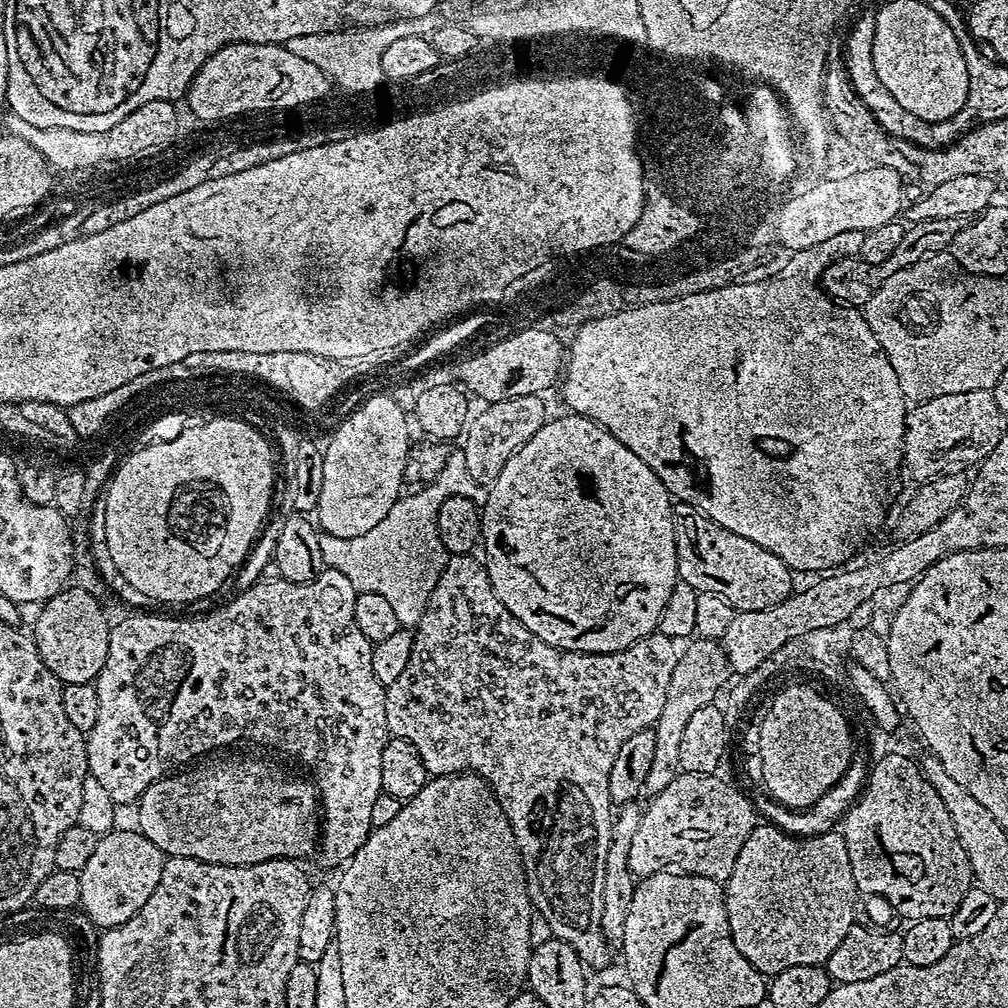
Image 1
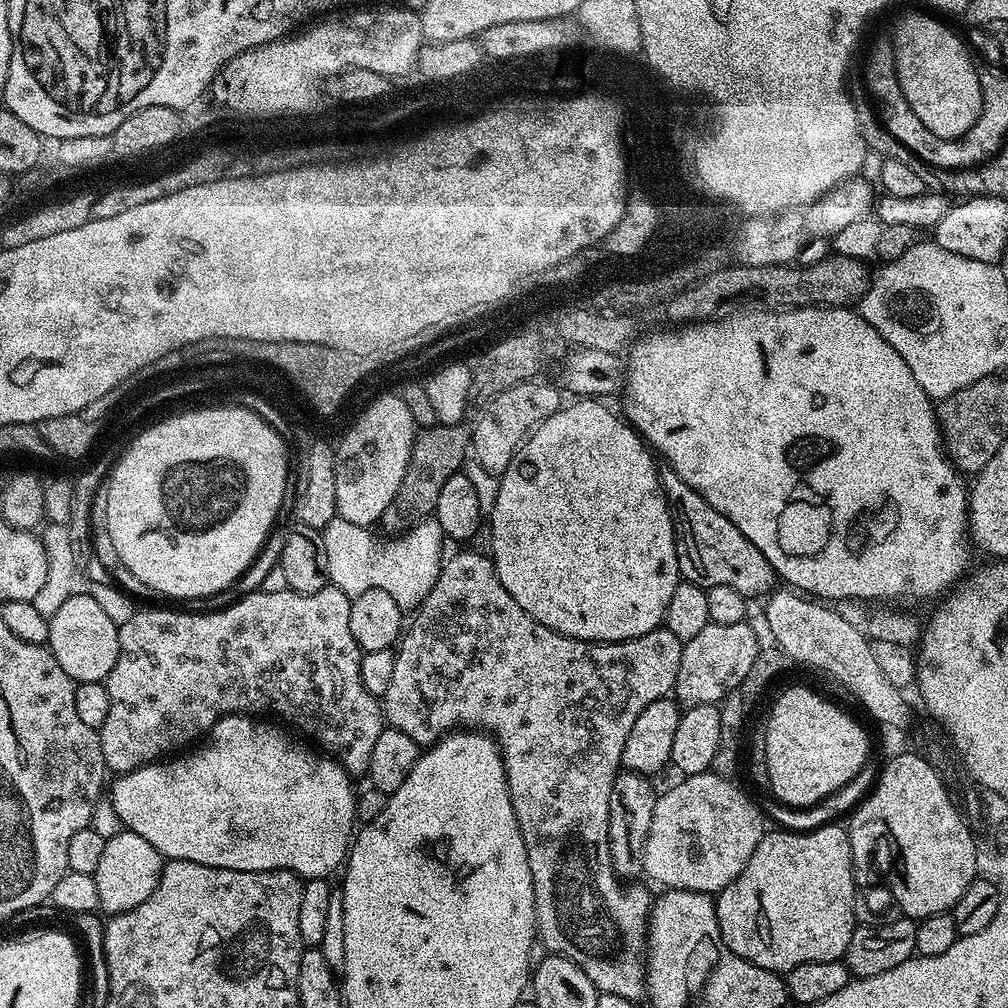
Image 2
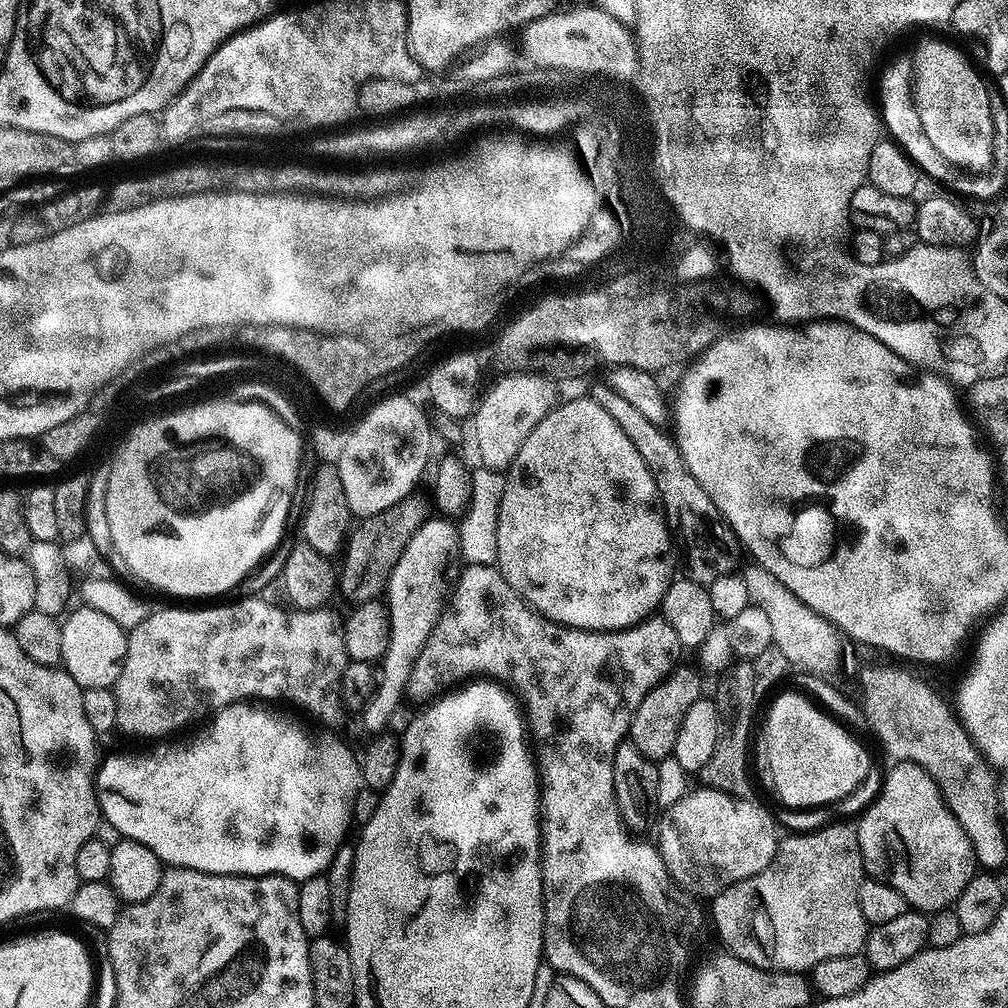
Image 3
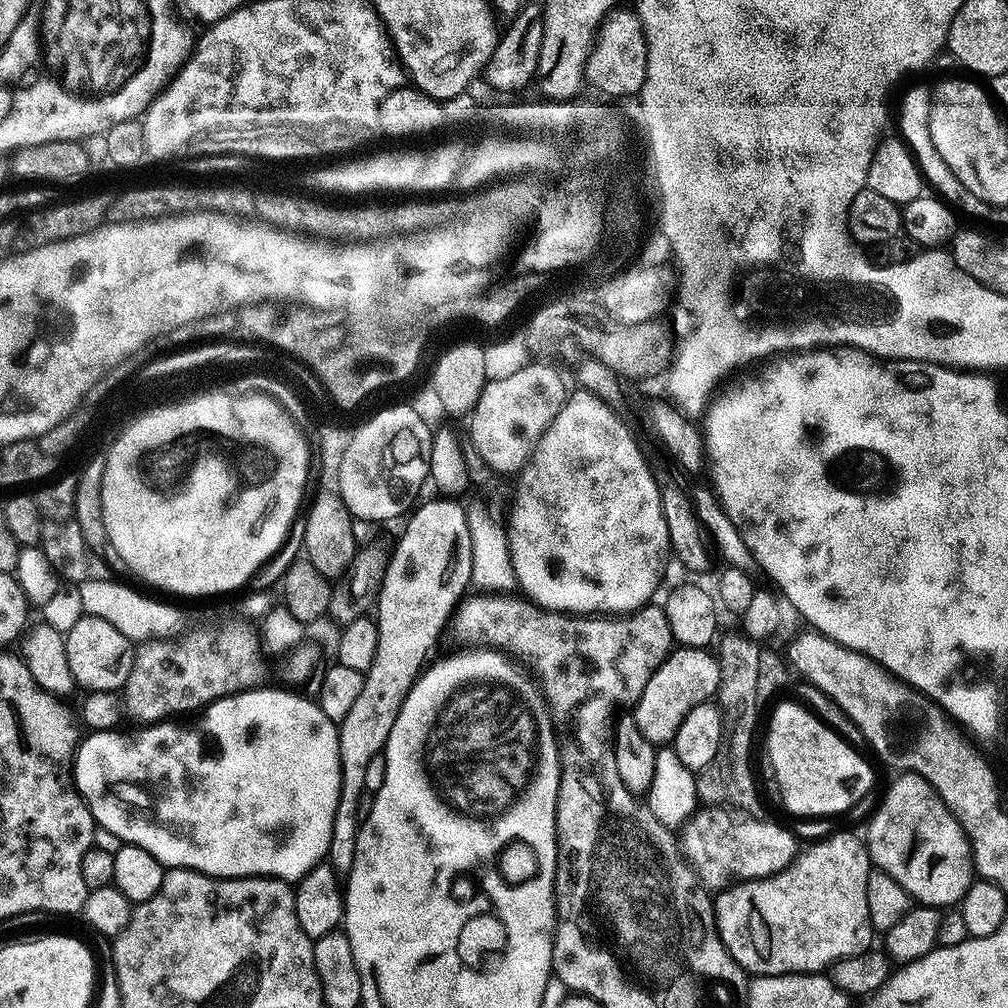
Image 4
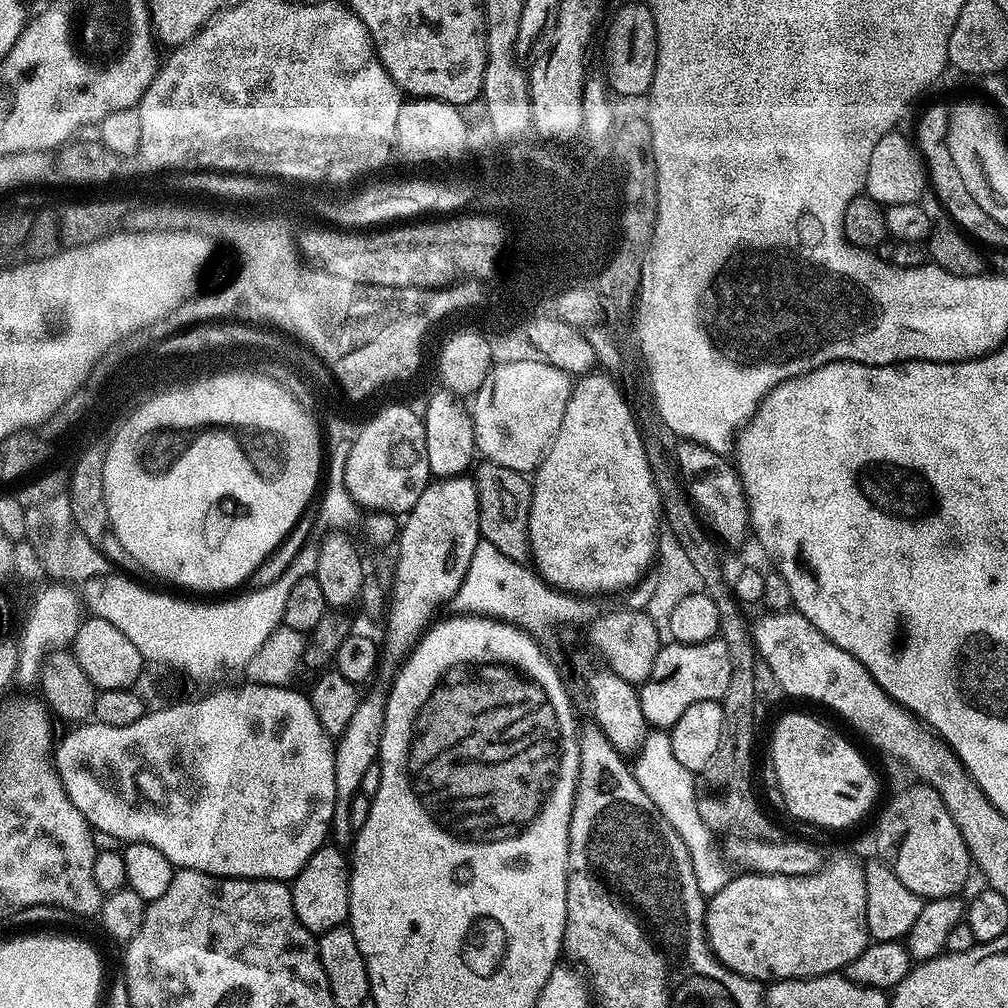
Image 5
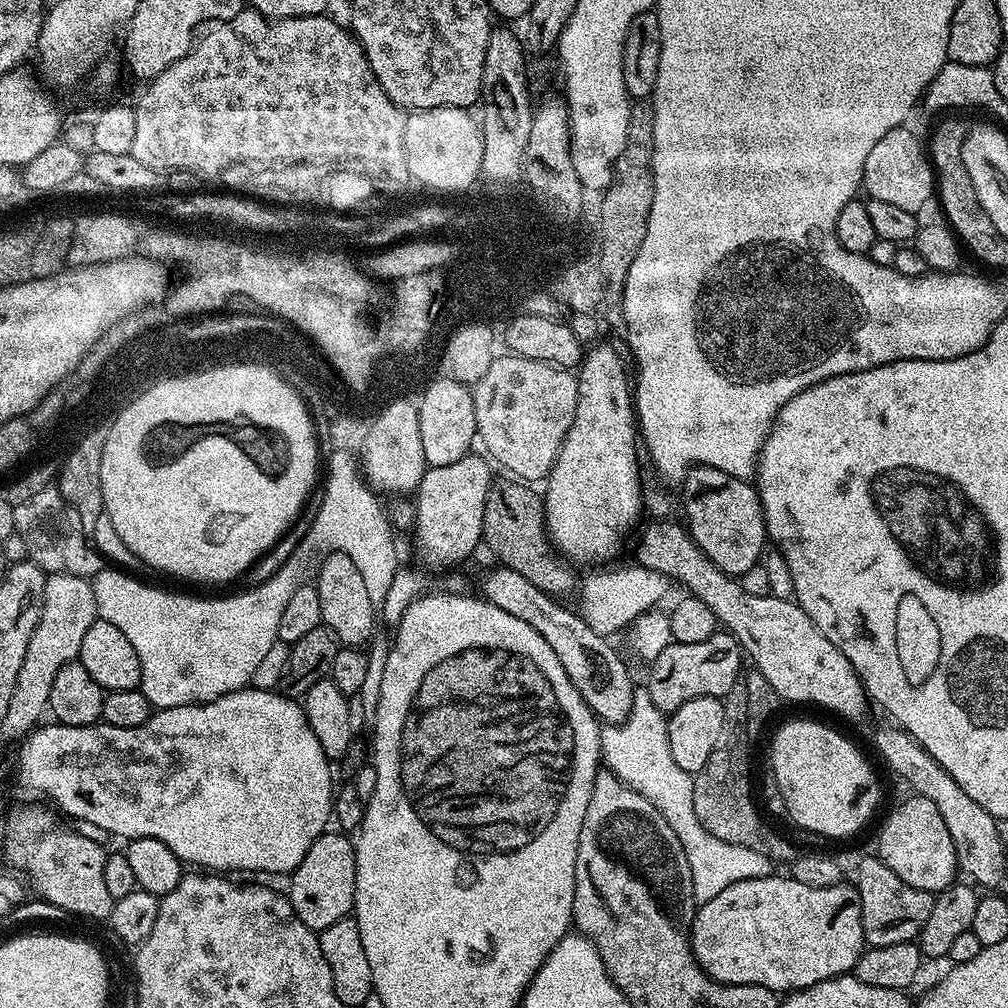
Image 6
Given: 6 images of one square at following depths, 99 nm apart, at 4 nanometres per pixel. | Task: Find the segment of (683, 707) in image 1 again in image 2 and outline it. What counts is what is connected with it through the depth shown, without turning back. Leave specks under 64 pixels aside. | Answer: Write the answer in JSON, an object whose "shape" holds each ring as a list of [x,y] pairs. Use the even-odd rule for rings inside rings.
{"shape":[[[709,622],[697,637],[683,643],[673,693],[681,707],[718,704],[741,687],[760,651],[758,638],[749,623],[718,626]]]}

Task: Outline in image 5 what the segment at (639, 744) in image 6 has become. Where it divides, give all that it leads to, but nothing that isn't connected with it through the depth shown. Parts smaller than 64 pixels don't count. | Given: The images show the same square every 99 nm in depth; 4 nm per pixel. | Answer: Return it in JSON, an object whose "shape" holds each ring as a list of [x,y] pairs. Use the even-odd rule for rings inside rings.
{"shape":[[[649,733],[643,750],[636,757],[634,771],[636,781],[642,786],[647,797],[654,803],[667,824],[682,838],[682,842],[685,842],[687,853],[691,856],[691,865],[694,866],[698,888],[702,890],[705,897],[710,898],[728,883],[730,872],[727,872],[712,842],[714,832],[704,823],[698,812],[695,775],[686,770],[686,766],[682,766],[682,762],[675,758],[672,740],[667,733]]]}

